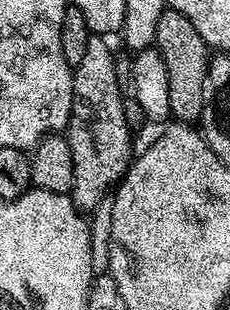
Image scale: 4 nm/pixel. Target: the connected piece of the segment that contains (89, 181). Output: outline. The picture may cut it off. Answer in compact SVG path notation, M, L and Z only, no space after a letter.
M91 37L88 49L80 65L73 68L74 96L70 123L64 137L72 149L72 189L70 200L83 213L90 213L102 198L115 185L121 183L123 175L132 162L130 155L130 136L132 130L125 123L122 108L123 91L117 83L117 71L114 64L115 52L105 38Z

